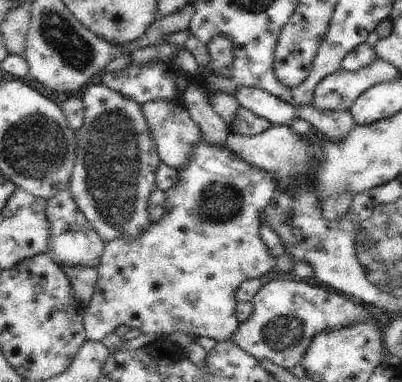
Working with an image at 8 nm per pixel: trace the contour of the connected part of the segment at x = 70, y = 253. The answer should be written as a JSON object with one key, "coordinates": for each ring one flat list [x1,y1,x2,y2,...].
{"coordinates":[[68,188,59,191,53,198,46,201,46,215,50,222,48,254,51,260,59,266,96,267,99,264,106,244,87,222]]}

